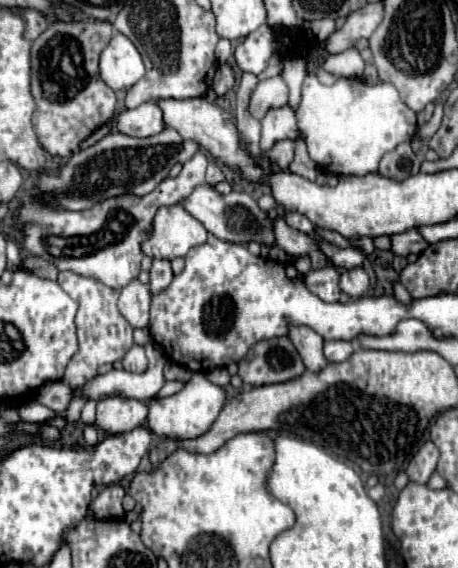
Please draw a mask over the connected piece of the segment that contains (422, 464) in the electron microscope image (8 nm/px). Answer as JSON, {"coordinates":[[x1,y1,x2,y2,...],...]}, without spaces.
{"coordinates":[[426,442,418,454,410,460,408,468,406,468,406,474,410,476,412,482,418,482,418,484,426,484,430,474,436,470,436,464,438,464,438,458,440,458,440,452,438,448,434,446,434,442]]}

